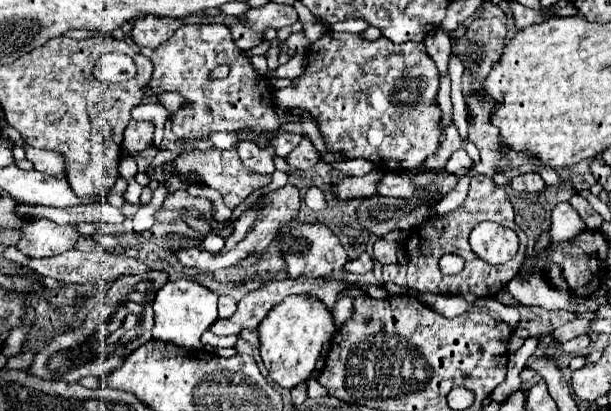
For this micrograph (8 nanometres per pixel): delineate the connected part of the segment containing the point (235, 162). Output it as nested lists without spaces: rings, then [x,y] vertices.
[[[237,145],[227,149],[227,151],[221,151],[221,149],[183,151],[173,161],[173,165],[179,167],[179,171],[195,171],[195,175],[199,175],[199,185],[205,185],[205,187],[211,187],[211,189],[219,191],[227,205],[239,201],[239,197],[241,197],[241,201],[245,201],[253,191],[259,191],[259,189],[263,189],[271,183],[271,175],[261,175],[261,173],[255,173],[255,171],[243,167],[243,163],[239,159],[239,153],[237,153]]]

